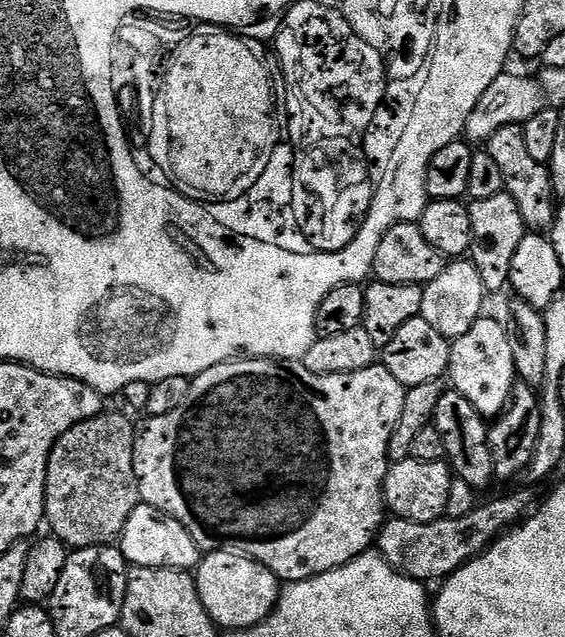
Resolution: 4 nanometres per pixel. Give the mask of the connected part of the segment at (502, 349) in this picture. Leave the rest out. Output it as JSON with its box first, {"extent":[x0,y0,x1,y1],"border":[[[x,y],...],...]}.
{"extent":[448,318,517,418],"border":[[[482,318],[467,330],[458,340],[452,341],[449,346],[448,383],[452,391],[463,394],[475,410],[486,418],[496,418],[505,411],[511,398],[513,385],[517,383],[515,358],[511,358],[511,342],[509,330],[504,323],[497,320]]]}

